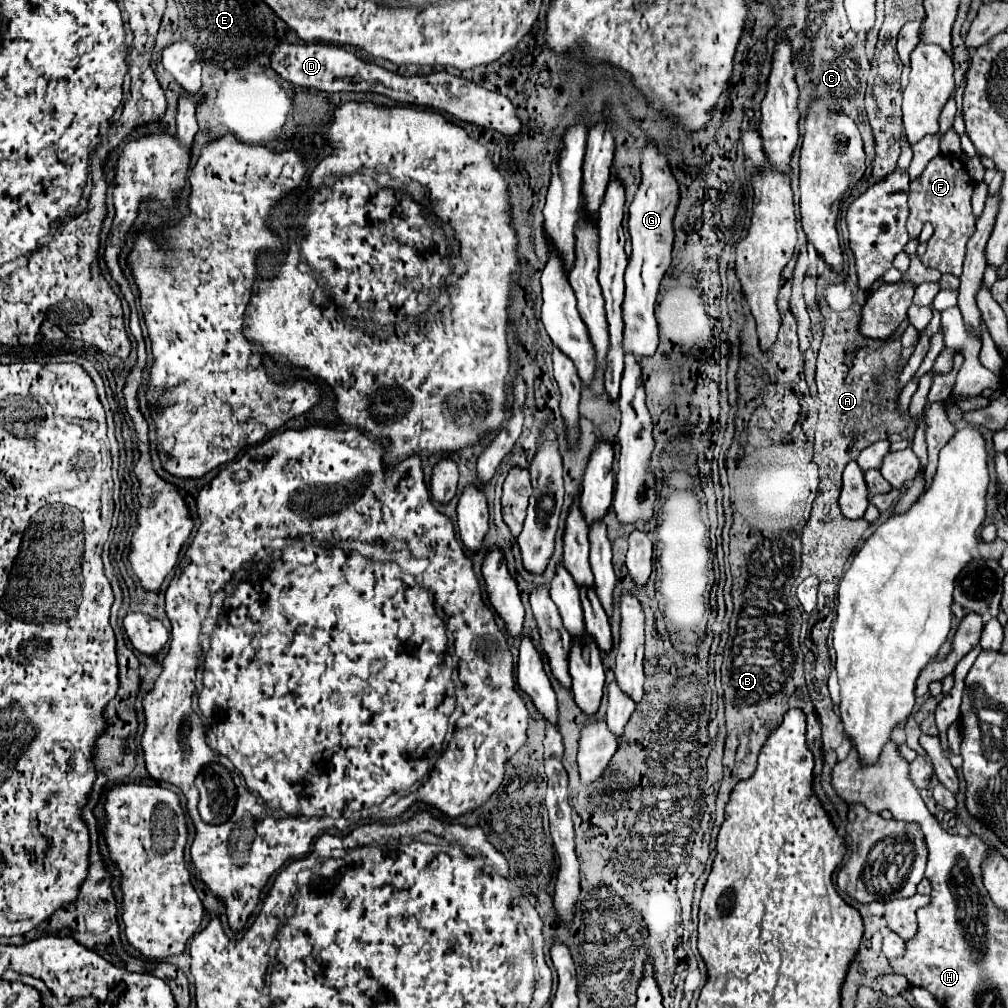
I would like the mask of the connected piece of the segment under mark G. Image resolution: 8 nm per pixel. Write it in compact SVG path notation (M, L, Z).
M646 143L642 157L642 185L630 205L628 231L632 237L632 257L626 269L626 293L622 303L622 349L634 355L652 355L658 347L658 323L654 317L654 301L658 295L660 281L670 267L670 253L674 241L672 217L678 203L678 185L672 177L666 157L654 143Z

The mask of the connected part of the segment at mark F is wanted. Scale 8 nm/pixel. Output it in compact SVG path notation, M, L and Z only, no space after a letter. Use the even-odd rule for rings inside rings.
M938 155L928 163L920 179L910 183L910 217L908 217L908 233L910 237L918 237L918 231L926 221L934 226L934 233L928 241L926 253L920 257L926 267L938 269L940 273L952 273L956 277L962 274L966 255L966 245L975 231L976 218L973 215L971 197L975 189L974 180L962 167L958 157Z

